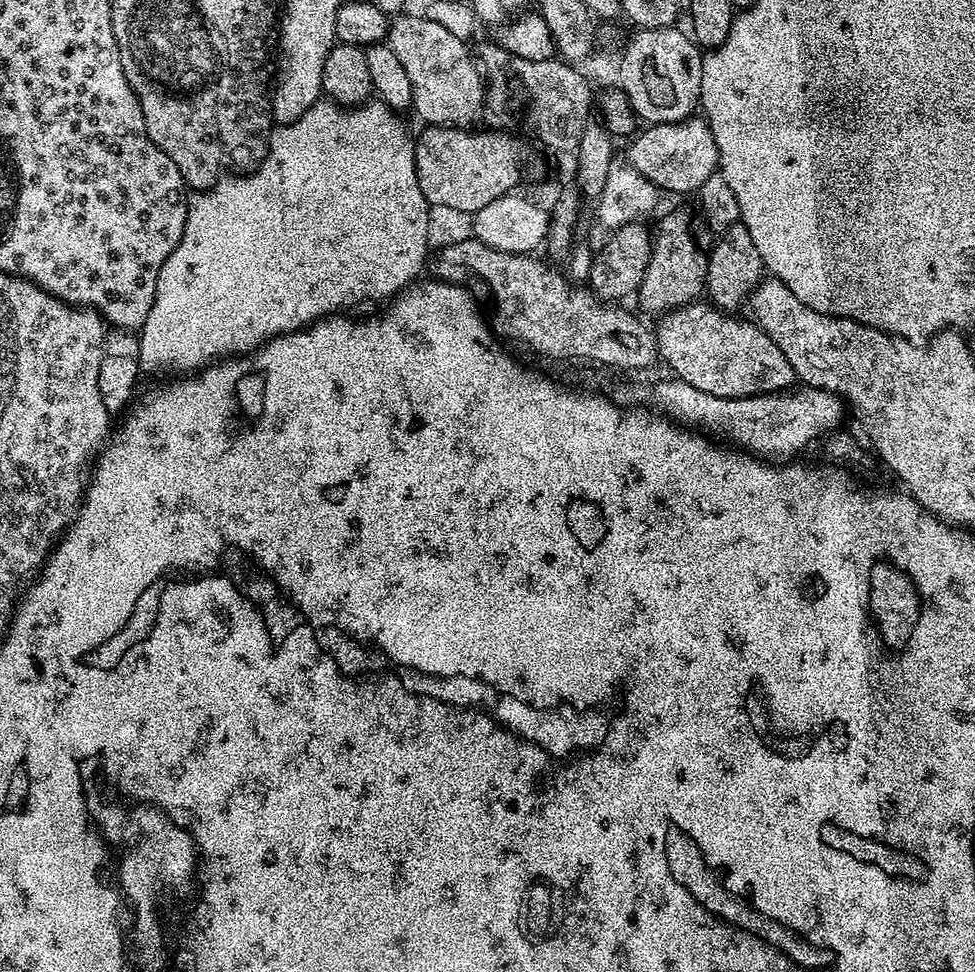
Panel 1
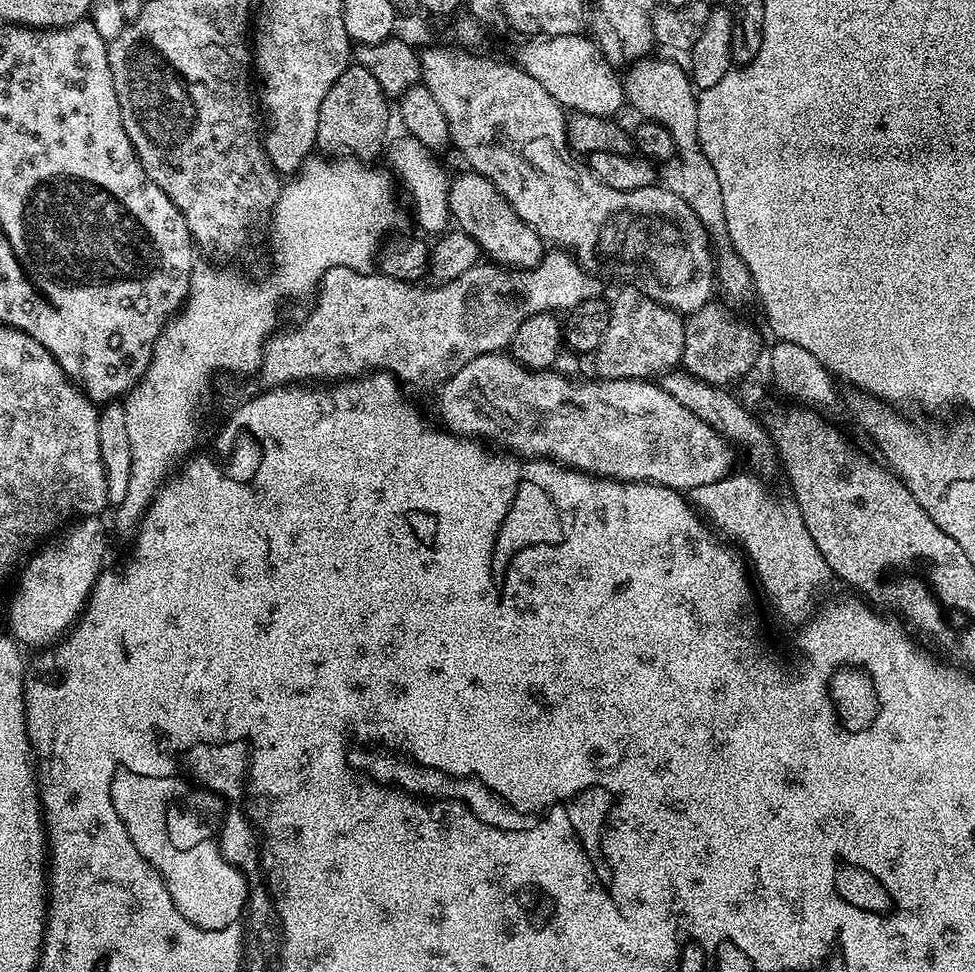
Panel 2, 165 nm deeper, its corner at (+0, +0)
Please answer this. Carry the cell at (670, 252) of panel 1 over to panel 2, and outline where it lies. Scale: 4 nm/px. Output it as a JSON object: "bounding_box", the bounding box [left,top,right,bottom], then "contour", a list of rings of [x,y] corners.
{"bounding_box":[594,287,685,380],"contour":[[[639,287],[624,288],[613,300],[610,300],[608,325],[601,344],[594,352],[596,358],[595,372],[606,380],[646,380],[659,378],[666,372],[671,372],[682,361],[684,349],[684,322],[685,317],[665,304],[654,302]]]}

